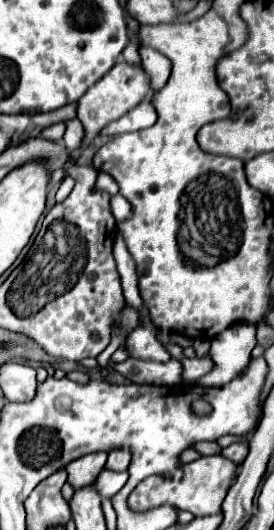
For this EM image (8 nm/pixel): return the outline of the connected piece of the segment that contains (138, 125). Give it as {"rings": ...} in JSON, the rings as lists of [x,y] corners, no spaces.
{"rings":[[[142,101],[140,105],[136,105],[136,109],[130,109],[124,117],[112,121],[112,125],[106,125],[100,135],[108,135],[108,137],[116,137],[122,133],[132,133],[132,131],[140,131],[140,129],[148,129],[156,123],[156,111],[148,101]]]}

